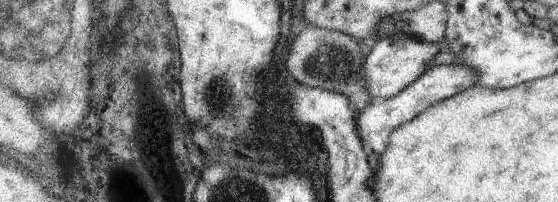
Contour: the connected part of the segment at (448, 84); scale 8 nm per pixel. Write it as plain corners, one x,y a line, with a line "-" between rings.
440,64
430,68
418,81
408,85
404,91
400,91
394,97
370,103
362,113
356,114
356,123
362,141
370,143
376,153
384,153
384,149
391,144
392,133
400,129
402,125
412,121
428,108
436,103
444,101
464,90
471,88
480,81
480,73
476,69
470,69
468,65

